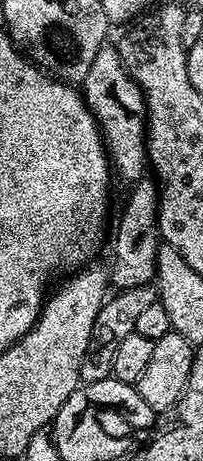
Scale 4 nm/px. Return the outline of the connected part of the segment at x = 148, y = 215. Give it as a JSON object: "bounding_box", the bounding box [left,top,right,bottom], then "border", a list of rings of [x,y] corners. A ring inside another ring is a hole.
{"bounding_box":[108,176,158,291],"border":[[[144,176],[139,182],[133,183],[129,190],[130,199],[118,218],[118,235],[114,238],[114,263],[108,266],[108,282],[115,291],[149,286],[155,281],[158,272],[158,183],[153,177]]]}

